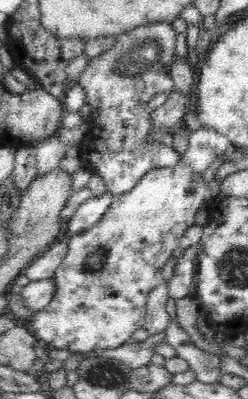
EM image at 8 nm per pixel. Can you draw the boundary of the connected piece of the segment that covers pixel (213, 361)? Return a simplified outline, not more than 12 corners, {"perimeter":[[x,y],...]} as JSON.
{"perimeter":[[177,345],[179,355],[201,383],[223,377],[221,355],[195,345]]}

